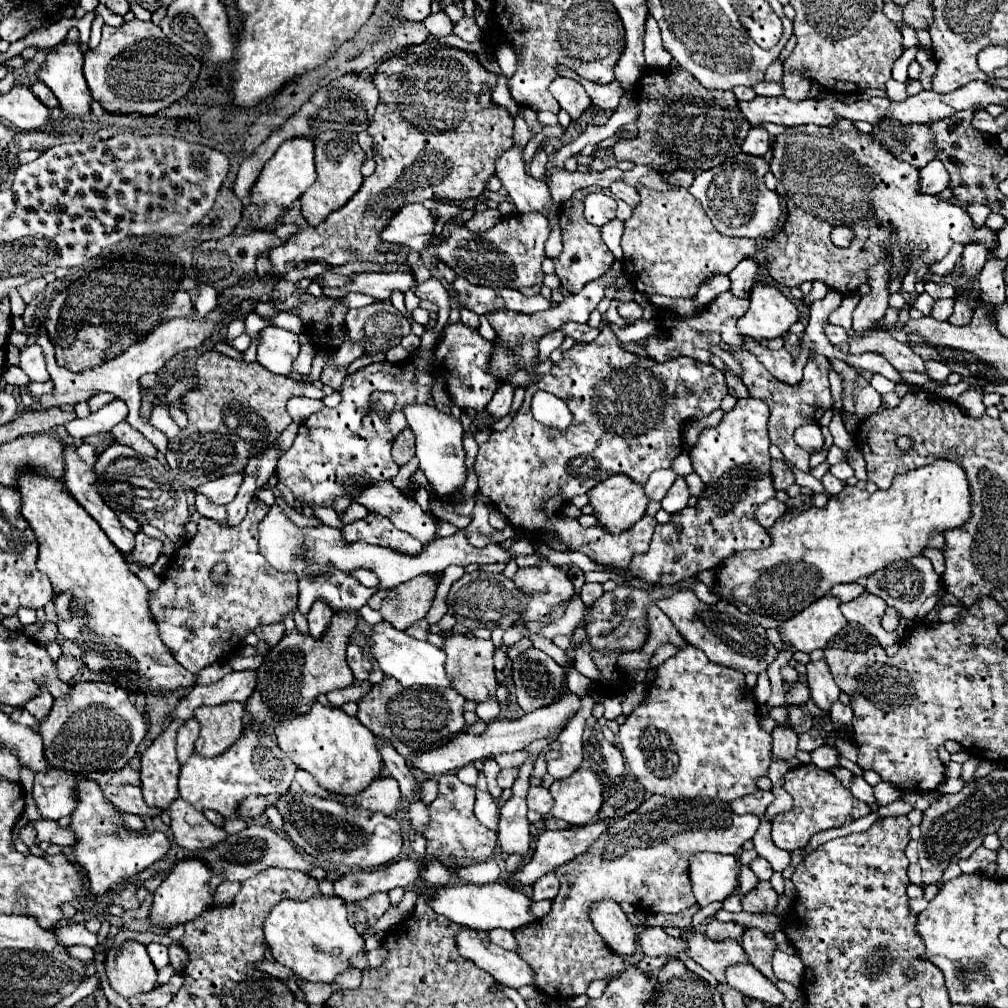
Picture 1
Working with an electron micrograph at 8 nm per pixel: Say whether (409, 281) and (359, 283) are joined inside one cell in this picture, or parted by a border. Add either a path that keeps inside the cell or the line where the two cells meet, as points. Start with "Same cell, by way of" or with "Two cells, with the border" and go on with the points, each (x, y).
Same cell, by way of (384, 281)

